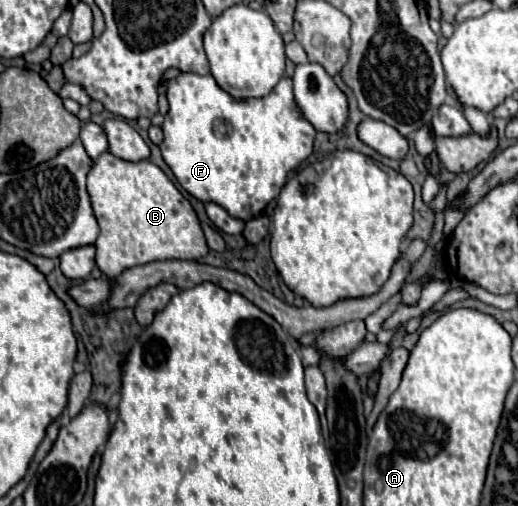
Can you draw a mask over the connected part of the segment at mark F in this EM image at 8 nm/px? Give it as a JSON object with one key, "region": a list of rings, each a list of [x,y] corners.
{"region":[[[183,72],[169,82],[167,88],[169,112],[163,122],[161,154],[177,182],[193,198],[201,202],[213,202],[225,208],[233,218],[249,222],[261,216],[271,200],[277,198],[287,174],[295,170],[311,152],[315,140],[315,128],[307,122],[293,98],[291,78],[281,78],[279,84],[263,98],[235,100],[217,86],[211,74],[199,76]]]}

